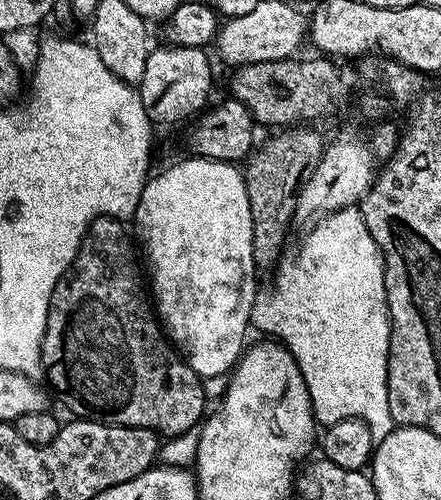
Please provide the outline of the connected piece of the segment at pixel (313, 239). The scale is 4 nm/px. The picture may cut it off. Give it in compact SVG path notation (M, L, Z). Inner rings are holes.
M349 208L339 210L336 214L329 214L327 218L315 223L307 231L308 239L304 242L304 247L300 250L300 255L293 260L292 266L284 270L284 278L276 282L276 290L269 294L257 293L256 303L252 306L251 325L261 330L261 335L271 336L287 346L288 351L294 356L302 376L306 380L306 388L310 392L312 400L312 414L316 417L317 423L321 427L327 428L338 424L342 420L351 418L361 418L368 423L372 431L384 432L389 429L390 419L388 416L388 349L390 348L390 336L392 335L392 323L388 320L388 301L386 300L386 288L384 287L384 257L380 254L378 244L374 244L374 236L366 228L362 220L359 209Z

